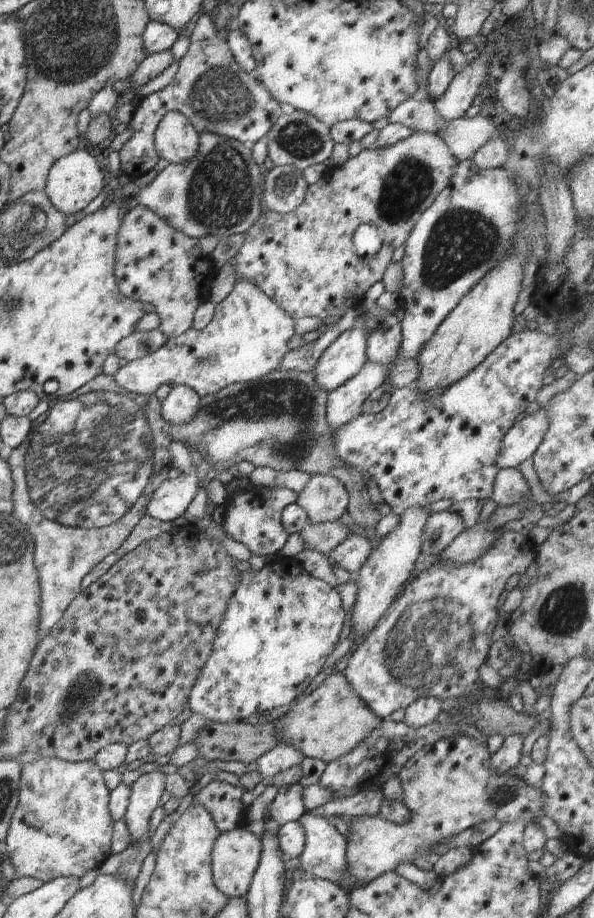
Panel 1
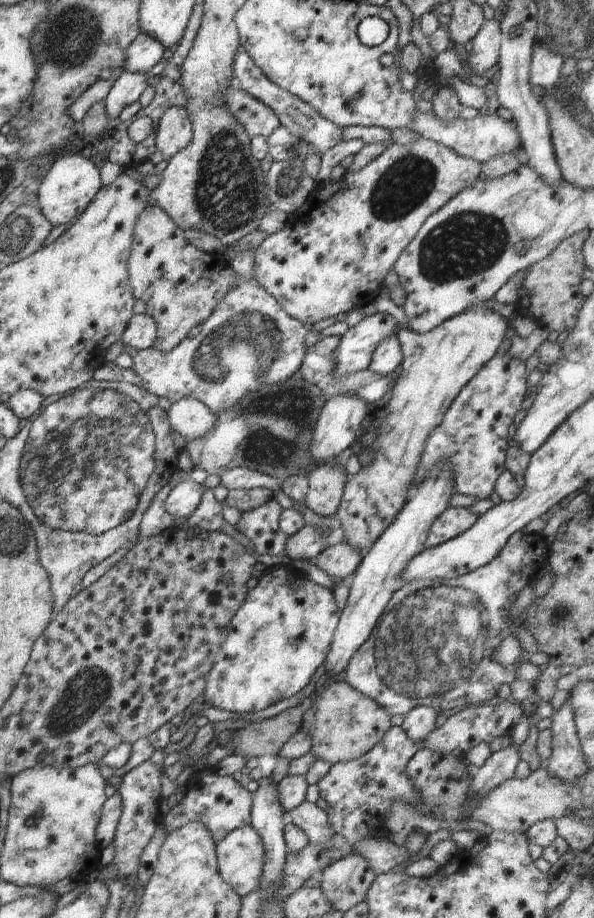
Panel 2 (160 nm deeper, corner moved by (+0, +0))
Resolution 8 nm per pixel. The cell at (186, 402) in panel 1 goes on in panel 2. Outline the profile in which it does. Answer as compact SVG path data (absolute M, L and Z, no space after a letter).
M182 398L171 404L167 411L168 422L186 442L203 438L216 422L214 415L202 402L194 398Z

